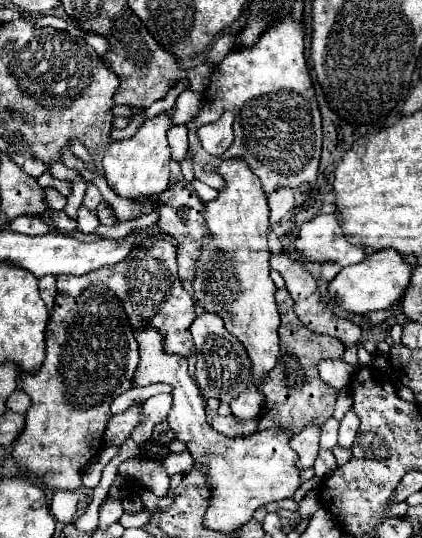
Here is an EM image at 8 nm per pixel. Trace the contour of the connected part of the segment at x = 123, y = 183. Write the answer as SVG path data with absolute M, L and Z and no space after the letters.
M163 112L155 118L145 118L141 128L127 138L127 140L115 140L107 146L105 156L103 156L103 172L105 178L115 194L121 198L137 198L137 196L149 196L149 194L159 194L167 190L169 186L169 162L171 162L171 152L167 144L167 130L173 126L171 112Z

